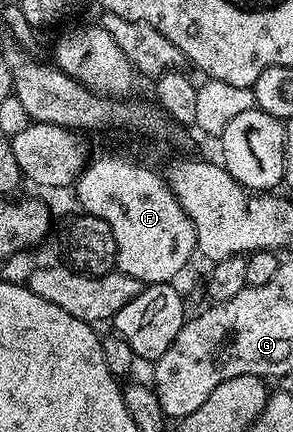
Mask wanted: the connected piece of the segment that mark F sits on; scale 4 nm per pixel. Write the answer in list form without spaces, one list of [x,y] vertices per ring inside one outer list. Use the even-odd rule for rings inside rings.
[[[99,156],[90,161],[83,173],[79,175],[73,192],[79,195],[79,204],[84,213],[96,216],[109,222],[109,230],[113,230],[113,238],[117,246],[118,271],[137,278],[142,284],[166,284],[174,281],[175,275],[196,255],[195,231],[193,222],[181,210],[181,202],[168,186],[162,171],[154,172],[147,164],[138,164],[127,156]]]

